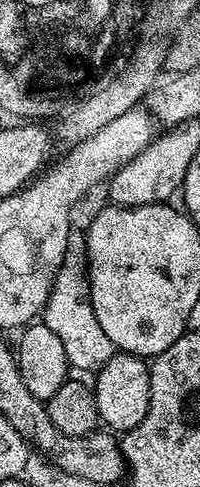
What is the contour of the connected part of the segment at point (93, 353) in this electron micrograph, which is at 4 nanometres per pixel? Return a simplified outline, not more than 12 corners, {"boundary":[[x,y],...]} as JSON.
{"boundary":[[84,242],[68,244],[43,322],[70,366],[98,372],[117,349],[93,311]]}

